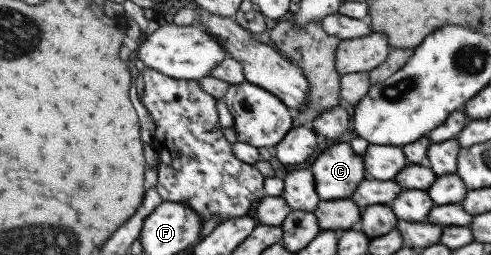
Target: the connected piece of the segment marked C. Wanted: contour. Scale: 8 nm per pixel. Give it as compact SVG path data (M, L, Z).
M338 142L327 148L310 166L315 178L316 192L322 201L348 199L358 188L360 182L368 178L363 156L352 151L350 142Z

